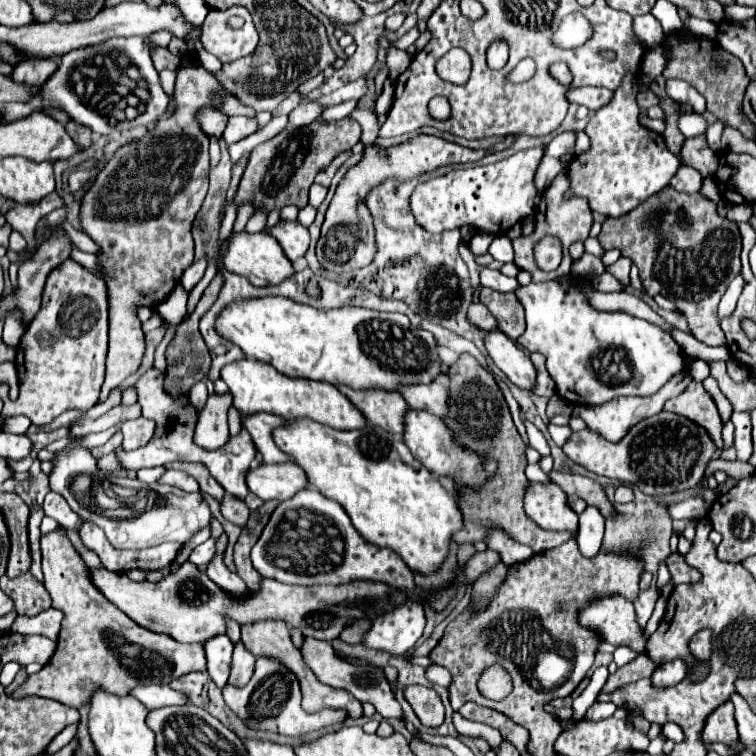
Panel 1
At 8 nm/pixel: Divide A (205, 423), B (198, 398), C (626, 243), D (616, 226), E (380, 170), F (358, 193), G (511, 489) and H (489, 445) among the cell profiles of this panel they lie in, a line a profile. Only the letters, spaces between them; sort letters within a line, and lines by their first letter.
A
B
C D
E F
G H

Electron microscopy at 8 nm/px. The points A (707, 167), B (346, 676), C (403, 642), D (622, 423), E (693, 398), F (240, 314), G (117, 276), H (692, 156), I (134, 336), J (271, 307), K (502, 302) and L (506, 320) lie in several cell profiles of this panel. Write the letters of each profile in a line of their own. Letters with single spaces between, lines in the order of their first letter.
A H
B
C
D
E
F J
G I
K L

